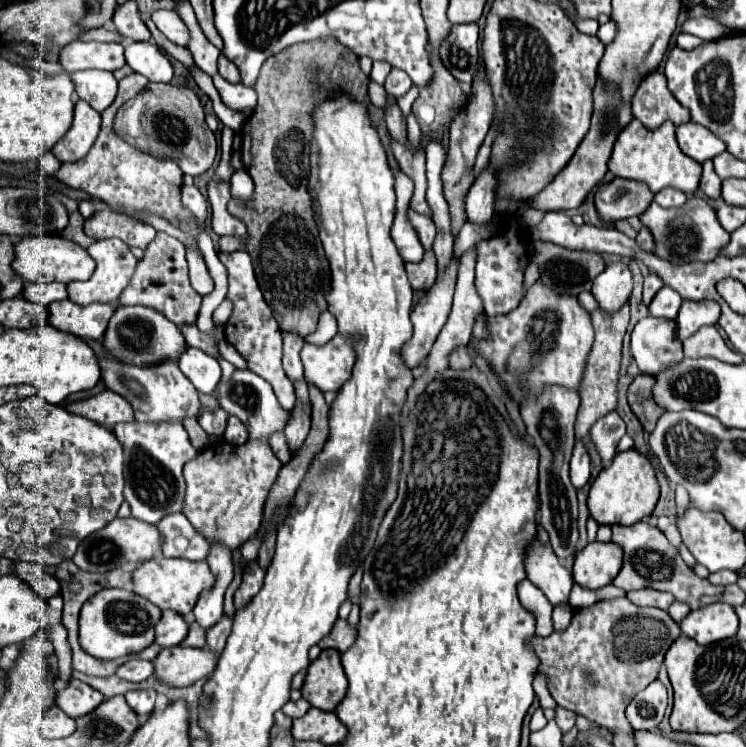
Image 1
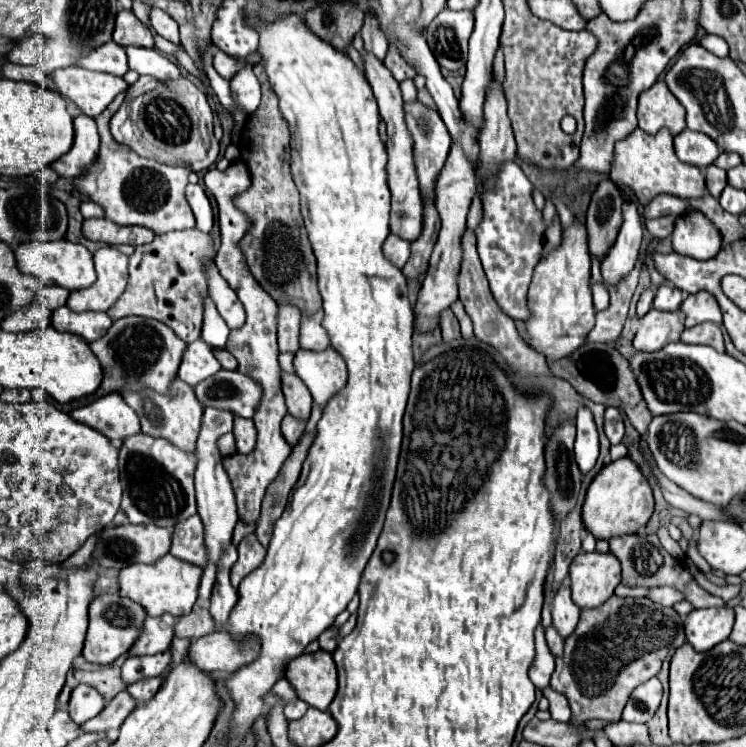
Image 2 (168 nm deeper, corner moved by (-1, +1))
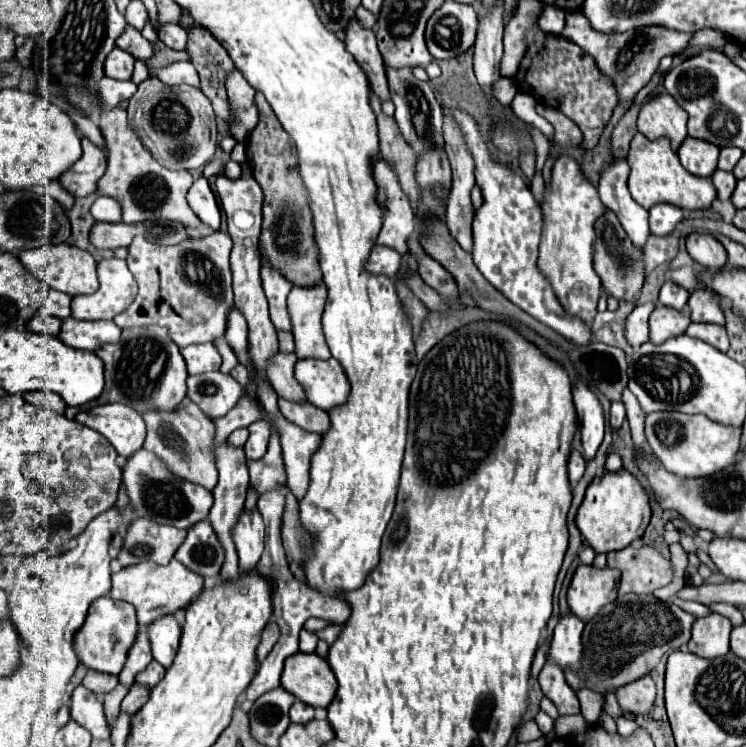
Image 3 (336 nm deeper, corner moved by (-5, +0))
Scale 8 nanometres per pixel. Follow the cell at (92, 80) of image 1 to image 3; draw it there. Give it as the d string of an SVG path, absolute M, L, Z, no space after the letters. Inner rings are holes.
M104 76L98 82L98 102L100 102L100 108L102 110L110 110L110 108L118 106L120 102L128 100L134 92L136 92L136 84L132 80L120 82L120 80Z

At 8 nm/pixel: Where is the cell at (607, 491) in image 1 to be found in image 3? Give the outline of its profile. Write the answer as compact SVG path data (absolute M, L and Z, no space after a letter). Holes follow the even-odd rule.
M620 468L618 472L604 472L590 482L584 502L576 514L576 526L596 552L612 552L626 548L632 540L642 536L650 524L650 516L652 506L648 492L626 468Z

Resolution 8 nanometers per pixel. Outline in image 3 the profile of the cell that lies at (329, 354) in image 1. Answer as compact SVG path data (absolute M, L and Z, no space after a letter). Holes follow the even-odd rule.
M336 358L298 360L294 376L298 376L298 382L306 388L308 402L322 410L330 410L332 406L344 404L348 398L350 382Z

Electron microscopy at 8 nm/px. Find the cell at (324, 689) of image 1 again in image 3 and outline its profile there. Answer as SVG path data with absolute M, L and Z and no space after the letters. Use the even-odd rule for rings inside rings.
M294 654L286 660L282 672L282 686L298 700L314 706L328 708L336 694L336 676L328 666L328 660L318 654Z

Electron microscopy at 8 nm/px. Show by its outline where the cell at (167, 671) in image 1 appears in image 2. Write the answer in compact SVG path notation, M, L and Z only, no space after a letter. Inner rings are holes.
M214 631L196 639L190 645L190 657L202 671L230 671L244 667L258 655L258 639L246 639L246 643L234 643L228 631Z

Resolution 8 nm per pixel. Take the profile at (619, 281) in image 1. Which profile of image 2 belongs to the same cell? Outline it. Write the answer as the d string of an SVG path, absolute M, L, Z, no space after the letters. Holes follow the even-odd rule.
M628 199L622 205L622 219L624 221L618 239L606 255L606 259L602 261L602 277L606 285L616 285L624 275L628 275L640 253L644 223L638 213L636 201Z

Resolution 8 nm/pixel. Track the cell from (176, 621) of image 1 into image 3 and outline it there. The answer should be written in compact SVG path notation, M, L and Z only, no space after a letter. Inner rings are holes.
M140 624L136 642L130 648L126 664L120 672L120 682L122 684L134 684L134 676L138 672L142 672L150 662L152 662L152 648L150 648L150 638L148 638L148 626Z

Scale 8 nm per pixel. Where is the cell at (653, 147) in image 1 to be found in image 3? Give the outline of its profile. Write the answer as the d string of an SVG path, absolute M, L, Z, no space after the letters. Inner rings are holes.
M638 132L630 142L626 160L630 164L628 188L632 192L632 198L646 210L660 202L668 202L668 204L680 206L684 210L708 208L712 204L712 200L716 198L716 188L714 188L712 180L694 176L688 170L684 170L684 166L678 160L678 154L672 150L668 138L648 140L644 134Z

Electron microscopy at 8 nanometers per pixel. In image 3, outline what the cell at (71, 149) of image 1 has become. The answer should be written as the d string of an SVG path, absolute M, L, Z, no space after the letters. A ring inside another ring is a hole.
M82 138L82 156L66 172L60 174L60 184L74 196L96 192L96 182L106 170L106 154L102 148Z

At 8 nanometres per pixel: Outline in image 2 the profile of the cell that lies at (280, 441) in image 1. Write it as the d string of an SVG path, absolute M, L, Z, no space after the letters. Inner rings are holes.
M286 413L286 417L282 419L282 435L288 441L288 445L294 447L298 443L298 439L304 433L304 427L306 425L302 423L302 419L294 419L290 413Z

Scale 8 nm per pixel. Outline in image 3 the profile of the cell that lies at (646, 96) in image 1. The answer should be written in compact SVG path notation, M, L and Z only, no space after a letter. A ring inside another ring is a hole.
M666 92L650 98L638 114L638 130L648 140L656 140L662 136L670 138L674 150L678 150L682 140L688 136L686 122L686 112L682 112L678 102Z

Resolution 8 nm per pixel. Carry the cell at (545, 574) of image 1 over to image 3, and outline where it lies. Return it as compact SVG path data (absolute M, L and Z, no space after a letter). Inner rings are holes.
M572 612L562 614L562 618L556 624L552 646L548 650L548 660L558 662L562 668L574 668L578 670L578 660L582 656L582 636L584 622L578 620Z

